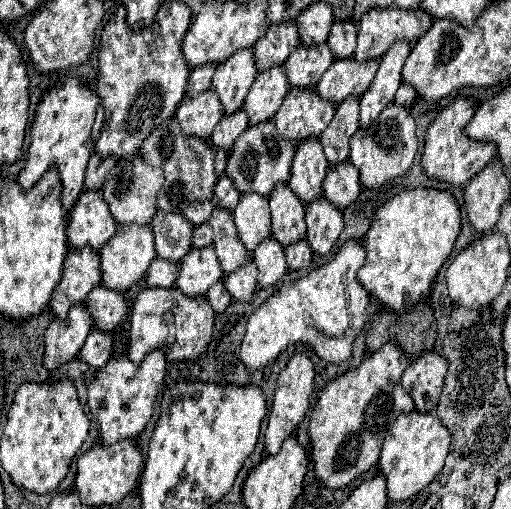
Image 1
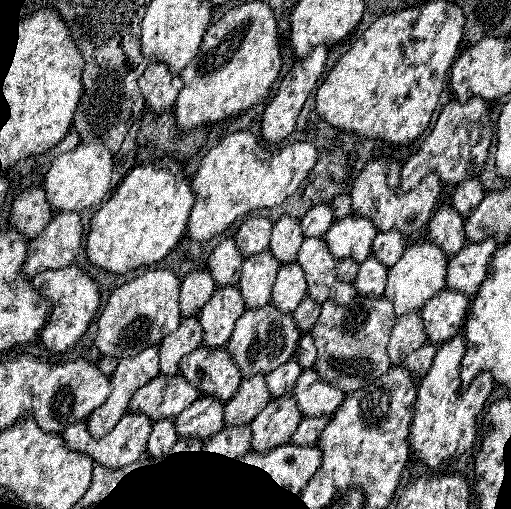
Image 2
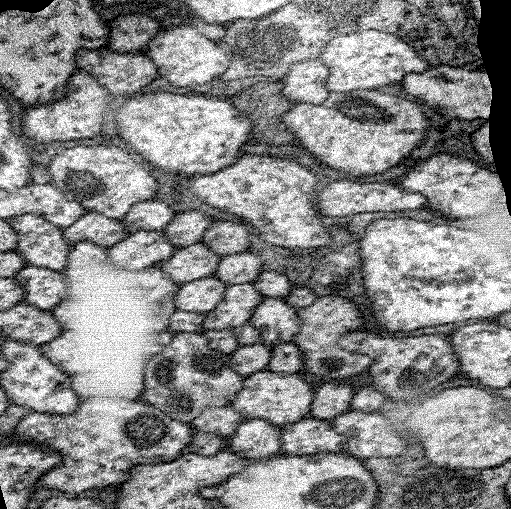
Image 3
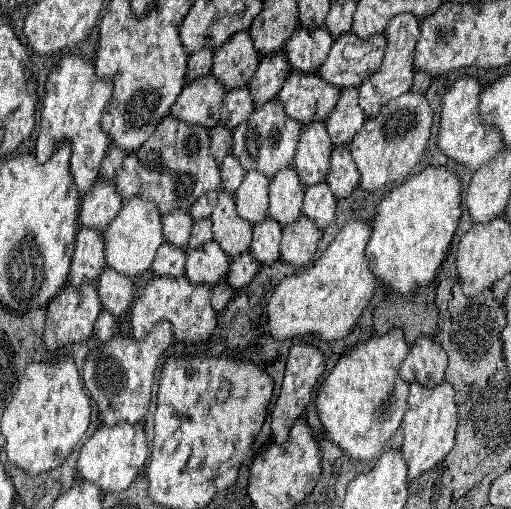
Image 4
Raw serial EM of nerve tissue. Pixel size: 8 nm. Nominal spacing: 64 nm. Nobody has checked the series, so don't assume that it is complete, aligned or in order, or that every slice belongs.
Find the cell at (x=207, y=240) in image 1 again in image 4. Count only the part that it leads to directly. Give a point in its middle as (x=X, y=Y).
(x=202, y=231)

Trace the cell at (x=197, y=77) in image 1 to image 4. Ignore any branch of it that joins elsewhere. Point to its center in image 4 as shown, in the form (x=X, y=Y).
(x=200, y=63)

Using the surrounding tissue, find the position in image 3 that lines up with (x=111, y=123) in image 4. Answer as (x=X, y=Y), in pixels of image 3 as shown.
(x=167, y=453)

